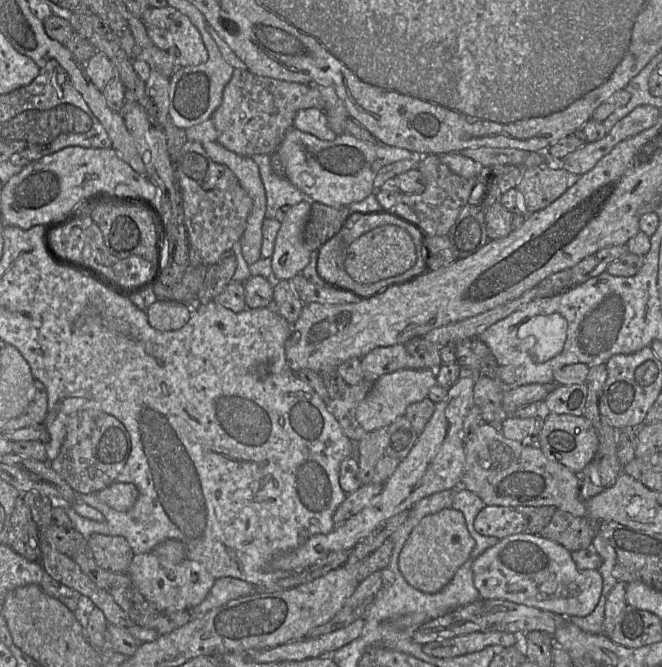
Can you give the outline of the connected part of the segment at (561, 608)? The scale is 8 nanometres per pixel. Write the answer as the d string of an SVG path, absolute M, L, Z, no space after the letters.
M519 533L500 539L473 562L474 585L481 599L502 599L550 611L566 618L584 617L599 602L603 578L598 569L581 569L562 545L539 535Z

